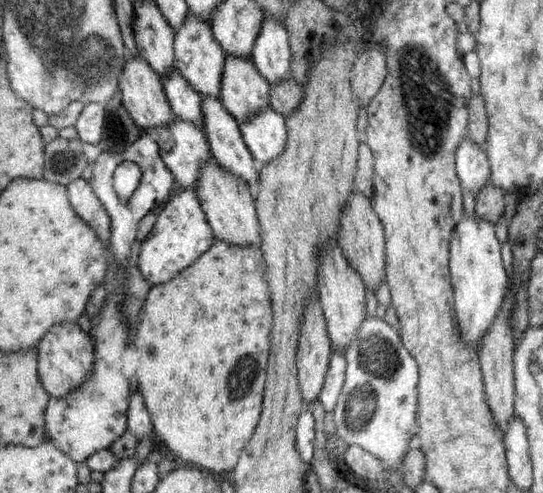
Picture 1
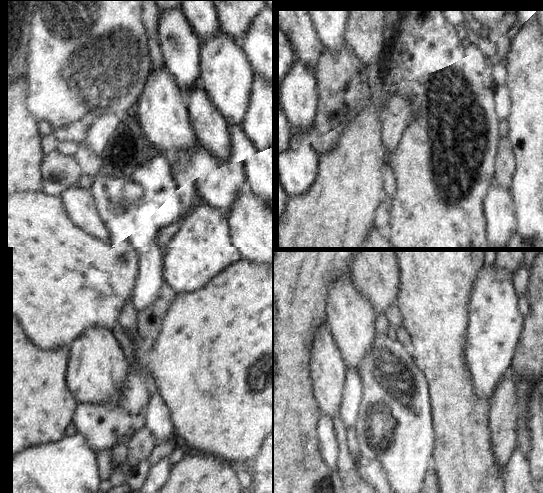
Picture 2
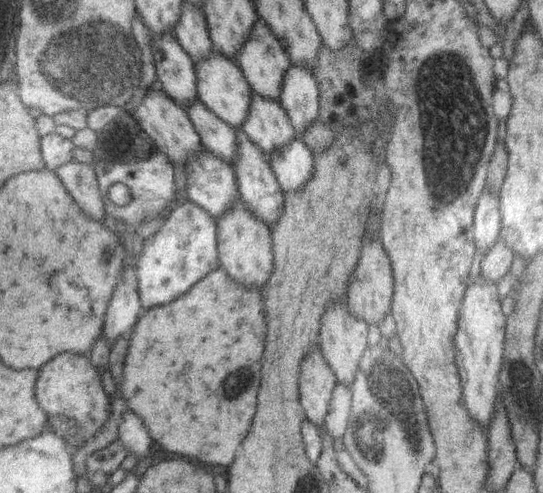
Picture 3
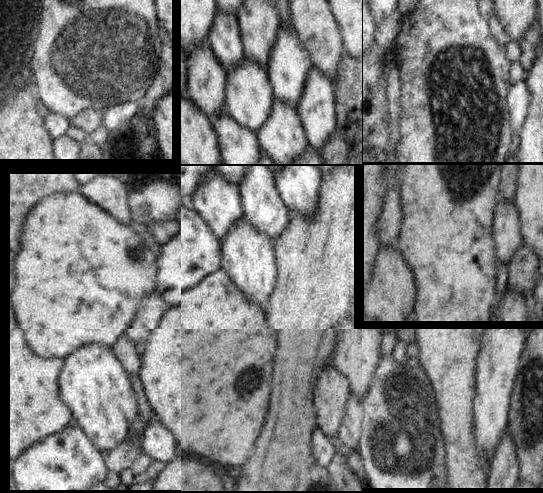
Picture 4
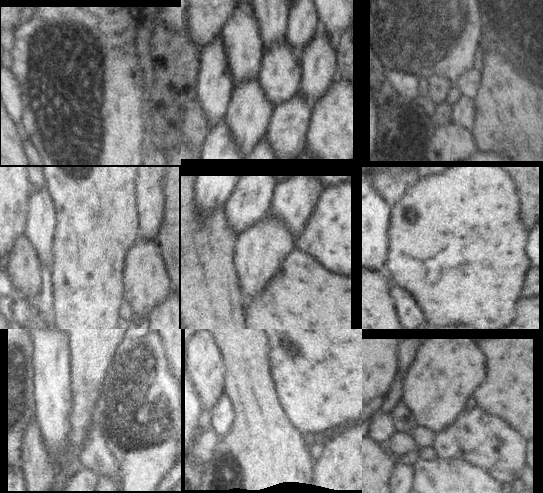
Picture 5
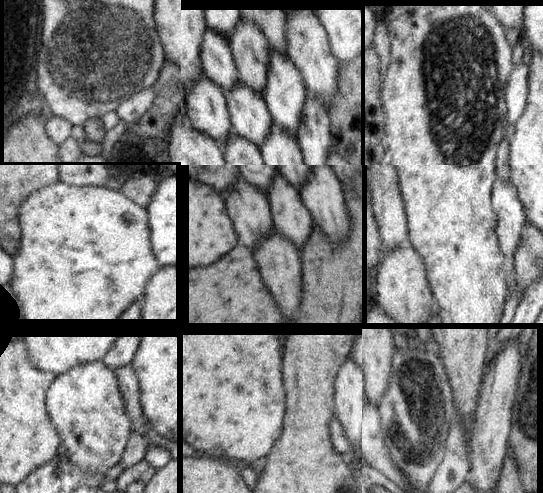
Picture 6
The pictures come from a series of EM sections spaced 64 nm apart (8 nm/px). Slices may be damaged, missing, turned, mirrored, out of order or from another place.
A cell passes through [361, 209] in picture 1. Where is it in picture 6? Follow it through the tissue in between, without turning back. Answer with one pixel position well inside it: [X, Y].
[402, 290]

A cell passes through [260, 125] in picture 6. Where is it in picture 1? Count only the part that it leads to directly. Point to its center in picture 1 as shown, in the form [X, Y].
[197, 54]

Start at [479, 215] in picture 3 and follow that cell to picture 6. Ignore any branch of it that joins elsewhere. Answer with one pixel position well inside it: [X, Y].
[512, 213]

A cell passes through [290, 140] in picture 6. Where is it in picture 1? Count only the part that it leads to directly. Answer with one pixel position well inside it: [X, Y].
[244, 91]

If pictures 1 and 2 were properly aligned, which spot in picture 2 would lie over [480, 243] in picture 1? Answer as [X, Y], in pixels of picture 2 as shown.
[495, 282]

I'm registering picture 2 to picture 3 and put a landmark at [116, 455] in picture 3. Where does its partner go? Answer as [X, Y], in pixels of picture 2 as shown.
[142, 453]

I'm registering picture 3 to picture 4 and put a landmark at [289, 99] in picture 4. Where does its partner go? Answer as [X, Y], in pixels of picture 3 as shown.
[272, 102]

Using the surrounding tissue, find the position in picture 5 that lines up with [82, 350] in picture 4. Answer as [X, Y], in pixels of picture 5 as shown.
[463, 322]

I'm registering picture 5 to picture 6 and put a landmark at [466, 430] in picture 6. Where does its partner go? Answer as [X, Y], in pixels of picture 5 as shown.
[79, 418]

